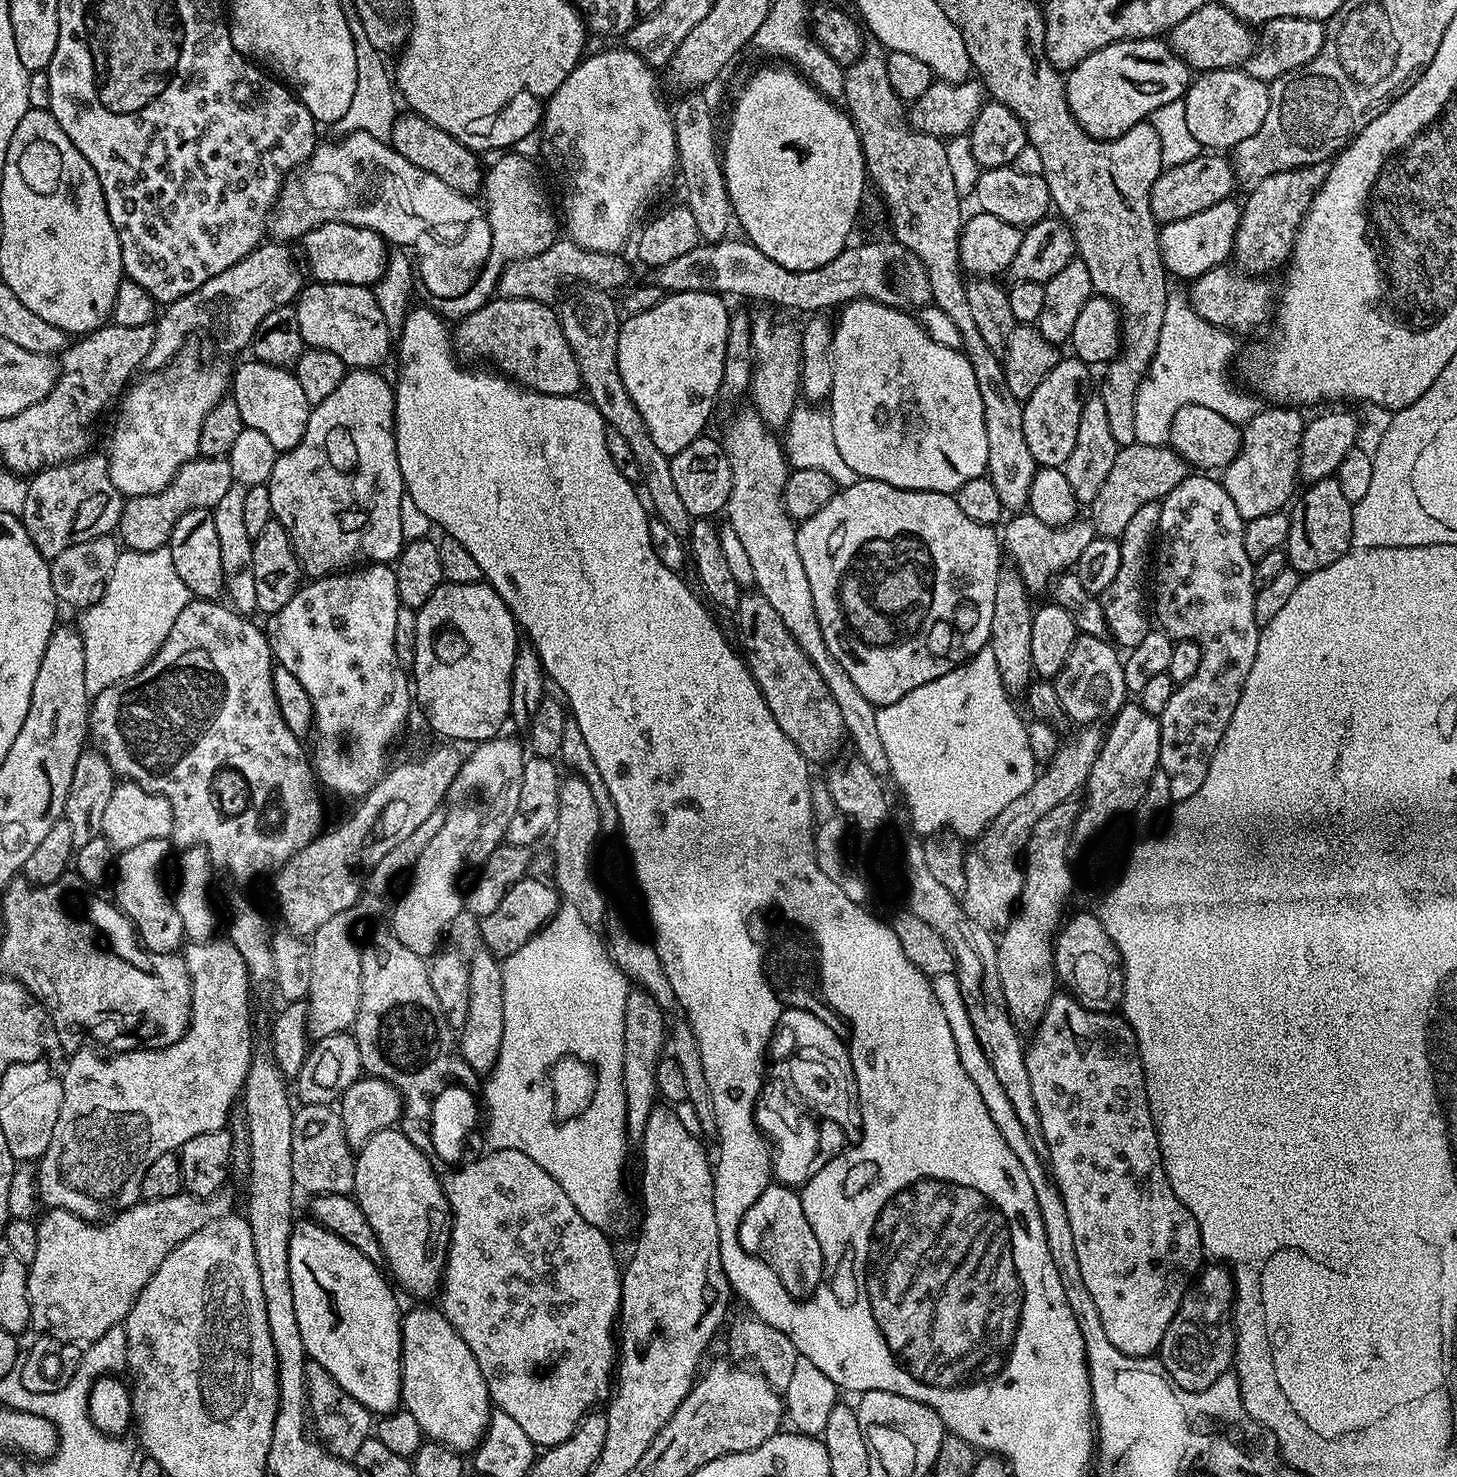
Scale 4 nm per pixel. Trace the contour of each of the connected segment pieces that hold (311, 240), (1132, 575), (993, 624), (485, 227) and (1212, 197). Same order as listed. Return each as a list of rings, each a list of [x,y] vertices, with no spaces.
[[[326,222],[305,234],[303,244],[307,275],[317,284],[353,284],[366,288],[376,285],[388,269],[389,245],[384,237],[369,228]]]
[[[1159,503],[1147,504],[1146,506],[1142,506],[1142,510],[1138,510],[1134,513],[1134,518],[1130,518],[1126,530],[1122,530],[1122,534],[1118,538],[1121,550],[1121,566],[1118,568],[1118,574],[1114,575],[1114,580],[1110,582],[1110,586],[1098,596],[1100,605],[1102,606],[1102,614],[1106,614],[1106,622],[1108,623],[1108,631],[1111,639],[1124,650],[1138,646],[1138,642],[1142,642],[1142,638],[1146,638],[1146,634],[1150,631],[1150,608],[1149,605],[1148,608],[1144,605],[1144,567],[1146,567],[1147,564],[1149,567],[1150,552],[1148,556],[1148,547],[1150,547],[1151,544],[1153,547],[1154,541],[1158,536],[1159,526]]]
[[[1005,567],[998,578],[998,590],[994,590],[994,619],[990,622],[987,647],[994,650],[998,674],[1002,674],[1002,686],[1013,698],[1019,697],[1019,692],[1020,695],[1027,693],[1028,686],[1034,679],[1030,658],[1030,626],[1034,611],[1031,599],[1033,597],[1022,582],[1020,573],[1015,567]]]
[[[479,216],[472,222],[463,225],[461,236],[454,242],[442,242],[435,233],[418,234],[412,245],[414,266],[417,277],[422,280],[425,290],[442,301],[465,296],[467,291],[473,289],[483,269],[492,248],[492,230],[486,217]]]
[[[1201,154],[1190,158],[1190,162],[1182,162],[1173,168],[1165,167],[1161,171],[1150,190],[1150,206],[1157,222],[1166,225],[1190,218],[1190,214],[1198,214],[1233,195],[1232,188],[1237,187],[1236,171],[1225,157],[1223,160],[1220,156],[1223,155]]]

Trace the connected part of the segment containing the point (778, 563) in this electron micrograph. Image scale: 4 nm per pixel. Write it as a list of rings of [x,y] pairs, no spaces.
[[[751,406],[745,408],[745,412],[738,413],[729,422],[728,429],[725,430],[724,436],[722,435],[724,453],[728,455],[730,474],[732,475],[730,498],[726,509],[727,527],[738,533],[738,539],[742,541],[742,547],[750,557],[750,566],[754,569],[755,591],[760,592],[762,598],[766,598],[766,602],[770,602],[770,606],[774,606],[774,610],[778,610],[786,630],[790,630],[790,634],[798,642],[798,646],[802,646],[802,650],[810,658],[810,662],[814,662],[818,674],[822,674],[822,682],[826,682],[830,694],[834,694],[834,702],[838,702],[838,710],[842,710],[842,722],[847,739],[856,747],[853,748],[855,755],[859,756],[862,762],[866,762],[866,766],[870,766],[872,772],[887,773],[886,750],[882,746],[881,736],[878,735],[877,707],[862,695],[862,690],[858,690],[858,686],[854,686],[854,682],[846,674],[846,670],[842,670],[842,666],[838,666],[834,654],[830,654],[830,650],[826,646],[826,638],[822,638],[822,626],[818,626],[818,614],[814,614],[814,598],[810,595],[810,581],[806,578],[806,566],[802,566],[802,557],[798,555],[798,546],[796,545],[798,524],[784,505],[784,487],[790,471],[785,449],[779,439],[776,438],[776,441],[772,437],[775,436],[773,429],[762,422],[762,418],[755,408]]]

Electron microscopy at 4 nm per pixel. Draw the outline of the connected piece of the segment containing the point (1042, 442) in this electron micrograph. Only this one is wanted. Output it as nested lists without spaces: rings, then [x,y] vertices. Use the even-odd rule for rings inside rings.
[[[1075,358],[1057,359],[1054,370],[1042,378],[1038,390],[1030,394],[1028,400],[1023,401],[1022,431],[1026,434],[1026,446],[1030,454],[1034,454],[1034,462],[1041,468],[1063,468],[1074,451],[1074,442],[1078,442],[1078,421],[1082,418],[1082,406],[1090,395],[1088,387],[1092,384],[1093,369]]]

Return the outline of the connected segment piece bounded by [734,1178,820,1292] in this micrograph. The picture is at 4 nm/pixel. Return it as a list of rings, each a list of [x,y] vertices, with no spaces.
[[[781,1178],[776,1184],[772,1184],[772,1190],[768,1190],[768,1192],[756,1191],[752,1196],[751,1203],[743,1208],[739,1221],[734,1224],[734,1229],[740,1236],[740,1246],[746,1246],[746,1248],[758,1252],[768,1264],[776,1266],[780,1270],[780,1274],[784,1276],[786,1286],[790,1290],[798,1292],[802,1286],[802,1292],[806,1292],[816,1286],[816,1280],[820,1274],[820,1250],[816,1244],[818,1235],[810,1225],[808,1213],[806,1210],[802,1210],[802,1202],[796,1202],[796,1198],[790,1194],[788,1179]]]

